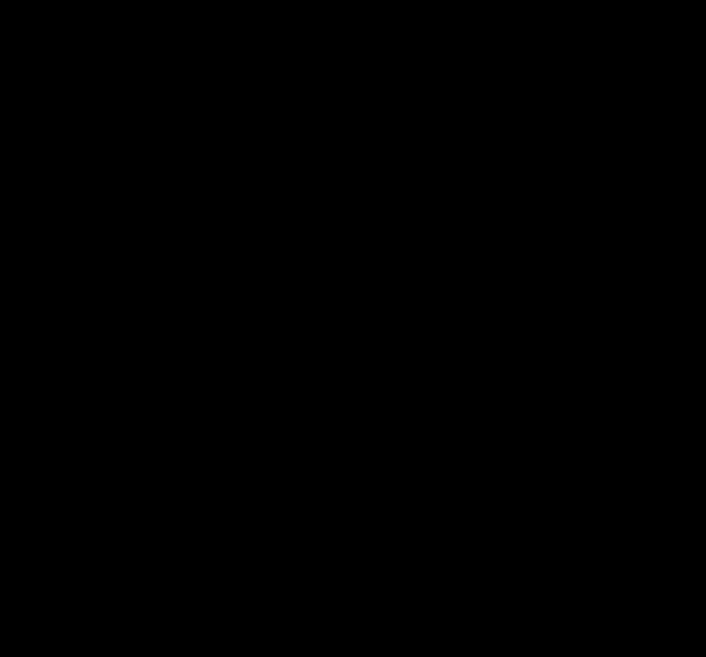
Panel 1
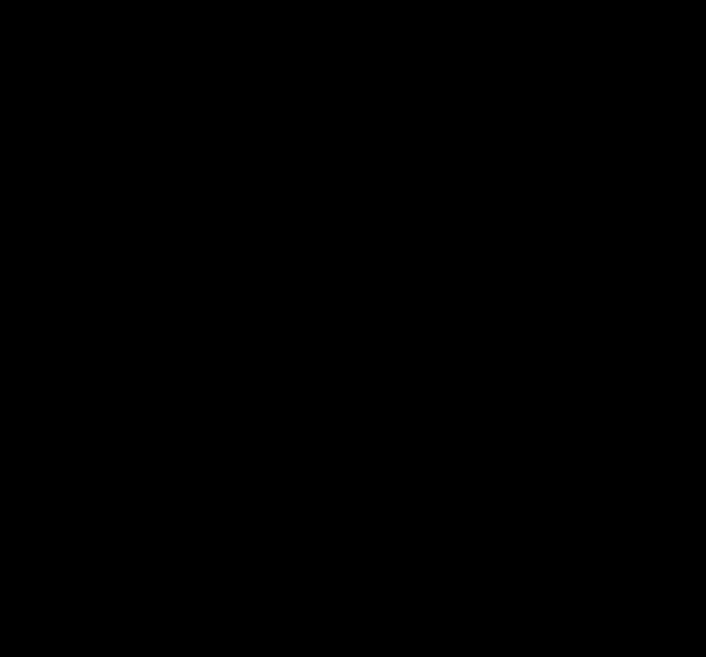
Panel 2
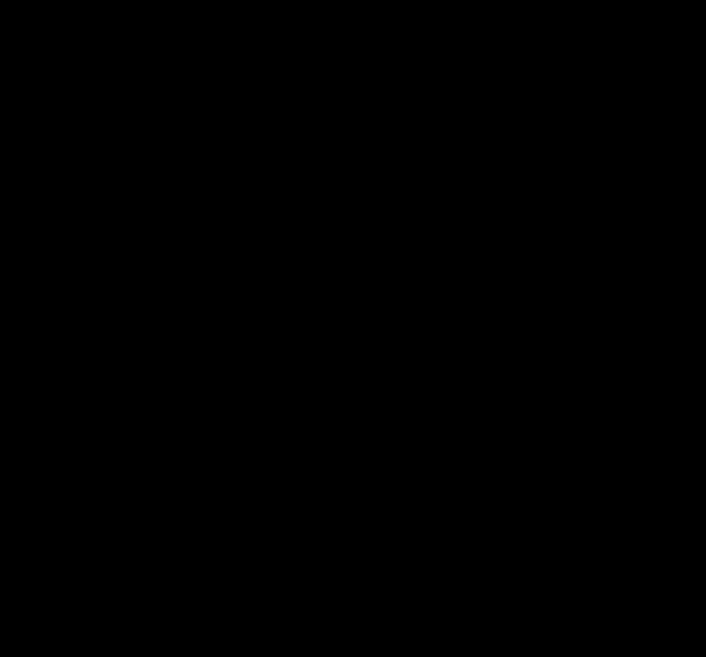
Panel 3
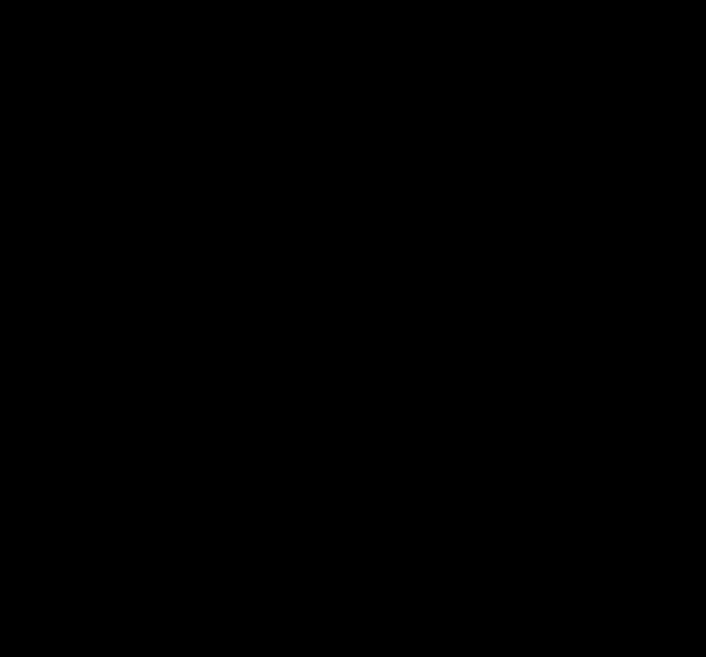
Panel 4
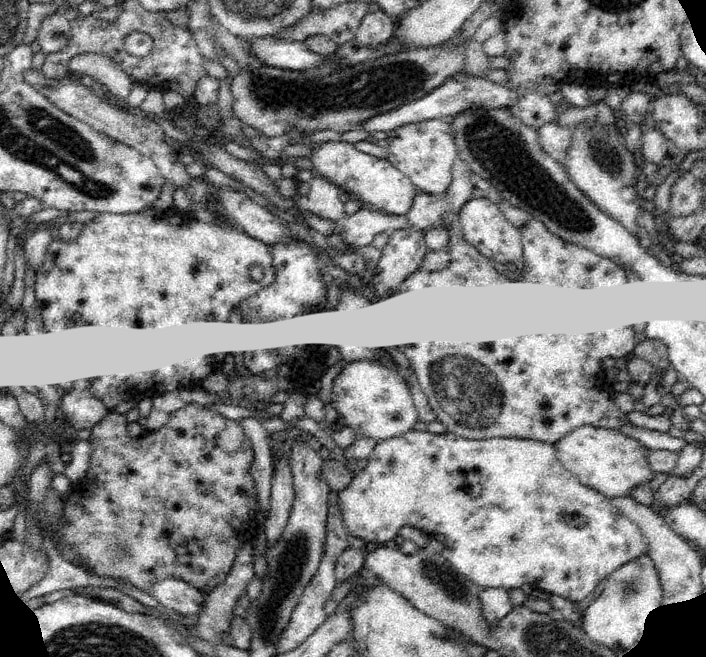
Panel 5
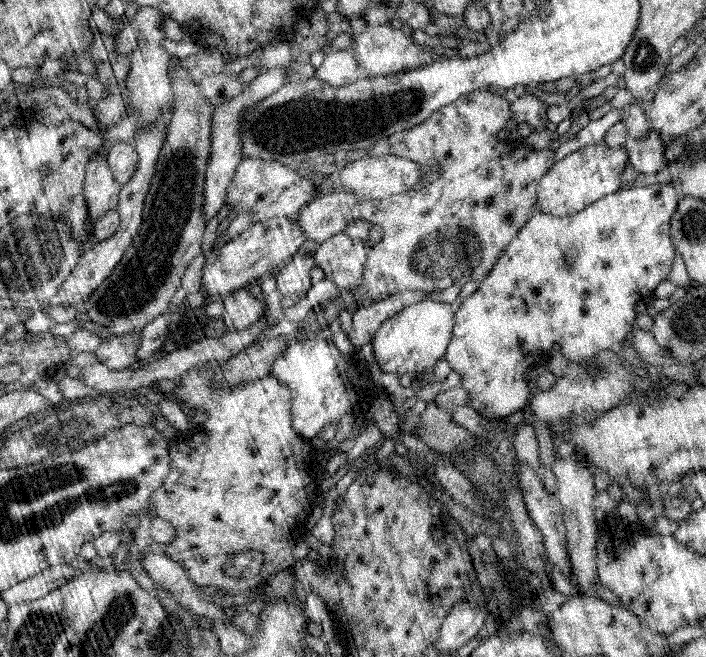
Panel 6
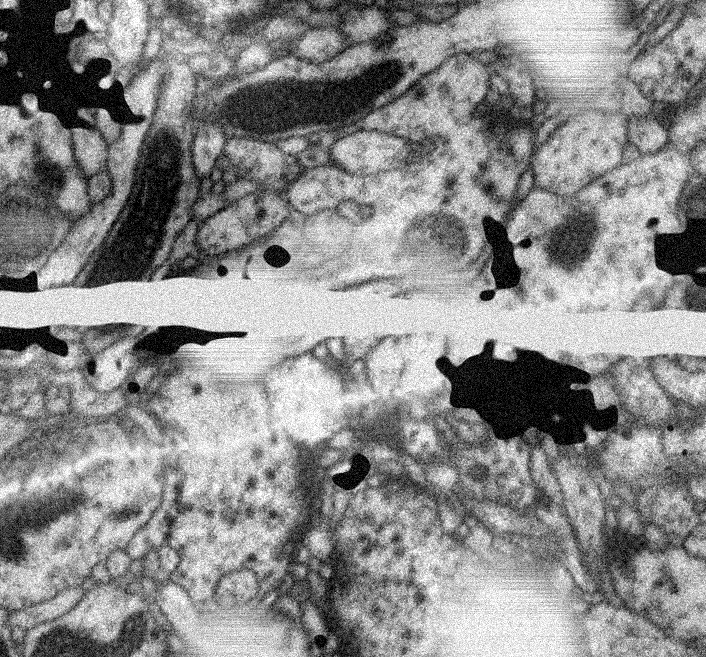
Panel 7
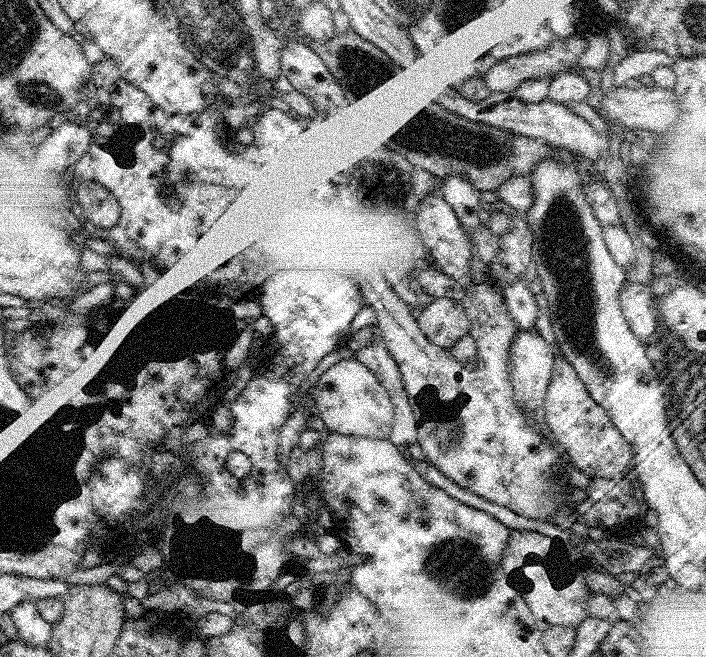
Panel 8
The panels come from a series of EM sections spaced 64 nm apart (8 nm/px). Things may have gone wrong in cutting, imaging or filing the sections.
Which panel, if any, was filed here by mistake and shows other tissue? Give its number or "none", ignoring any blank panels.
none

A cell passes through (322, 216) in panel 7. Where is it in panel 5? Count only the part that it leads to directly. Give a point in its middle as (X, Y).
(372, 397)

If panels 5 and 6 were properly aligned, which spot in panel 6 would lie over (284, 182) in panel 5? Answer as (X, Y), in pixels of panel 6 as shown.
(213, 332)

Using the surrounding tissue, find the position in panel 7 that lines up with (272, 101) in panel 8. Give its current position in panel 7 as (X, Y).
(138, 405)

